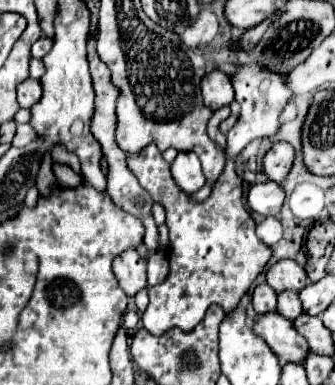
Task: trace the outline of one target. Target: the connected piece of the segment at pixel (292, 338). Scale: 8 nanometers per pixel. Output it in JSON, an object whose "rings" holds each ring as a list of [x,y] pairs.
{"rings":[[[278,312],[258,316],[254,324],[254,332],[264,338],[270,350],[280,358],[282,364],[286,362],[304,362],[310,354],[310,346],[302,334],[294,330],[294,324],[282,318]]]}

